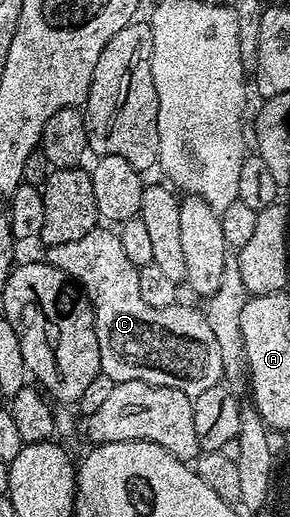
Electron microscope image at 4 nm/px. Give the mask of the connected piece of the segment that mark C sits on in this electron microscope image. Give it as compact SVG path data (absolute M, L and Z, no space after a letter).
M103 228L86 232L82 240L70 240L70 244L58 244L47 247L47 261L58 269L66 271L84 291L88 303L94 312L94 324L98 336L98 356L100 357L100 373L115 383L138 380L155 386L178 388L178 392L186 392L195 396L206 392L206 388L221 385L224 378L222 355L218 353L218 340L214 340L214 331L206 321L203 313L192 306L177 304L170 308L150 308L138 296L138 267L130 264L120 243L119 233Z

